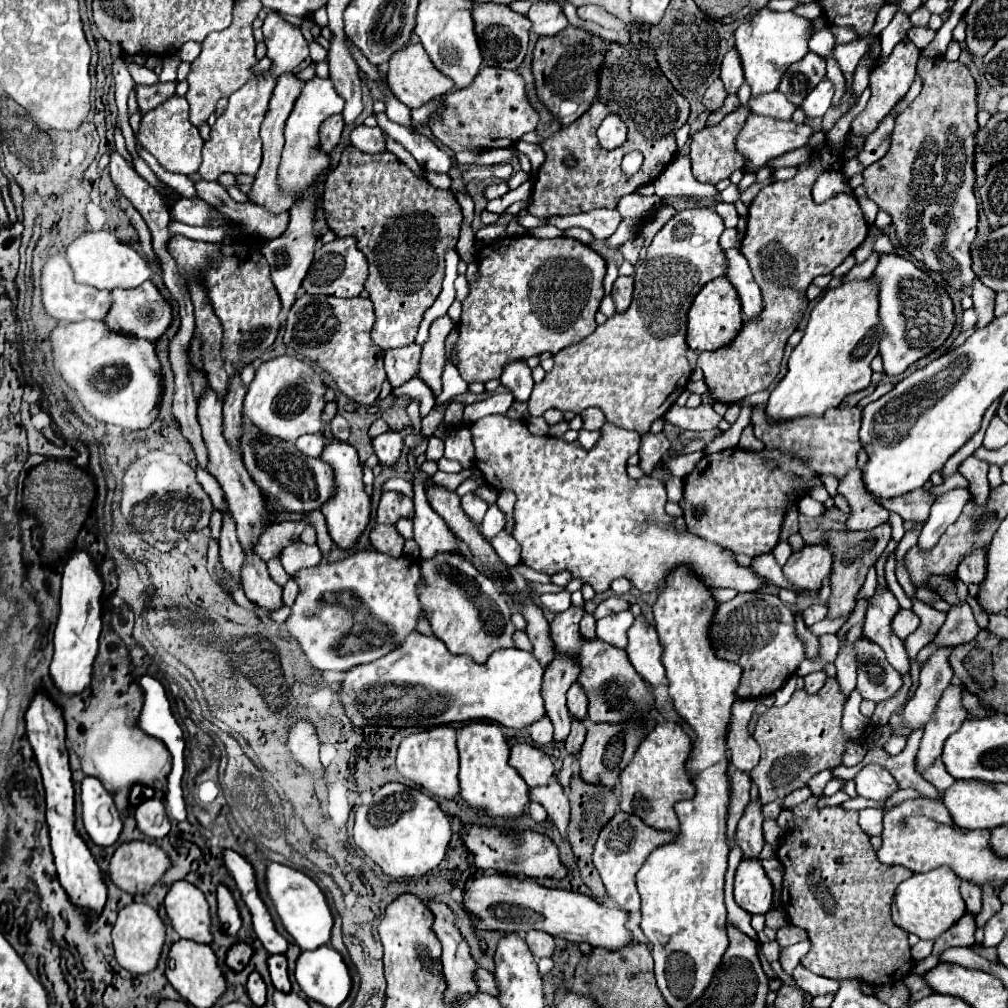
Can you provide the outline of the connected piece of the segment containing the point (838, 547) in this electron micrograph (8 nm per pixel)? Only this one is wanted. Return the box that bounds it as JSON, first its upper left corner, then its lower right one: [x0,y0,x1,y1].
[825,523,891,619]

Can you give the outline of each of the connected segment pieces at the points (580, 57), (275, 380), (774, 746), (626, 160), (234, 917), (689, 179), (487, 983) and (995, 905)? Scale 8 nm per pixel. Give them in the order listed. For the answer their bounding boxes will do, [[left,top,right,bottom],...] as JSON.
[[531,25,605,127],[243,355,325,443],[751,679,847,805],[621,151,643,177],[217,887,241,935],[653,157,717,197],[479,969,497,995],[975,889,1001,927]]

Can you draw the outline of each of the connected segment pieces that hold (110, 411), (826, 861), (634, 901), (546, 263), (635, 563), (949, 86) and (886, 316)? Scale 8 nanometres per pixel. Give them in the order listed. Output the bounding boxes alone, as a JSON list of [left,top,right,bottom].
[[49,319,161,431],[777,797,913,985],[593,811,675,911],[457,235,605,383],[469,415,765,593],[863,55,979,291],[873,253,955,377]]

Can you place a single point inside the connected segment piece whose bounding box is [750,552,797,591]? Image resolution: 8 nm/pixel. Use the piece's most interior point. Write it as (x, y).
(765, 565)

